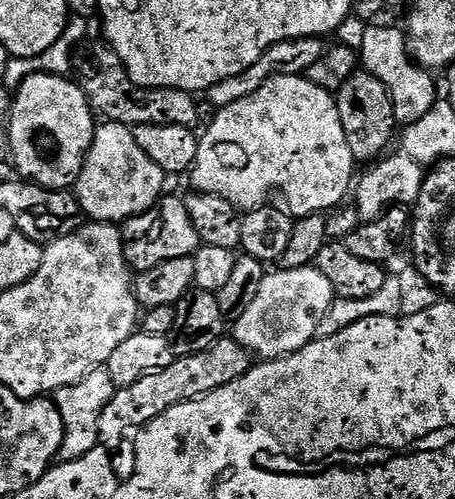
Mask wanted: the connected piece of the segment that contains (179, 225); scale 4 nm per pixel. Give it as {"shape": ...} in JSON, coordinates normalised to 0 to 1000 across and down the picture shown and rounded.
{"shape":[[[371,393],[349,397],[334,419],[266,447],[264,459],[277,527],[295,545],[343,537],[343,529],[360,529],[369,521],[415,517],[446,491],[444,477],[422,445],[422,433],[398,395],[393,399],[371,397]]]}

